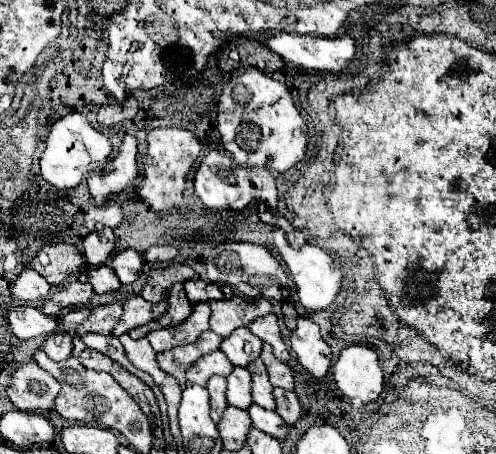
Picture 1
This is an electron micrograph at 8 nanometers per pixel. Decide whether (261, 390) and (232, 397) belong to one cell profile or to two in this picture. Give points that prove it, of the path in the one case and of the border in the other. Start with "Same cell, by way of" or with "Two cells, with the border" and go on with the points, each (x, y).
Two cells, with the border (247, 367), (247, 370), (251, 373), (252, 380), (252, 403)

